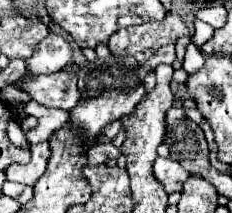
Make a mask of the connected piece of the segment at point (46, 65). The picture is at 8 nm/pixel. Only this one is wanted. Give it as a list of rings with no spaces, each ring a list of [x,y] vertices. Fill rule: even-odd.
[[[49,32],[43,38],[43,42],[35,48],[33,56],[25,60],[27,76],[23,80],[29,80],[29,76],[59,72],[69,62],[71,62],[71,46],[61,36]]]

